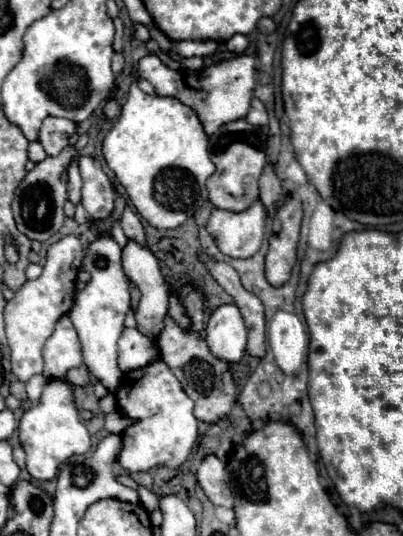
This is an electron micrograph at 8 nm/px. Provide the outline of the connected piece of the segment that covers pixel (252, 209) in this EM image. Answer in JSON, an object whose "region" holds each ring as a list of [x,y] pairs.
{"region":[[[256,199],[248,209],[240,213],[212,209],[206,229],[224,255],[246,259],[252,257],[262,245],[264,221],[266,209],[262,201]]]}

